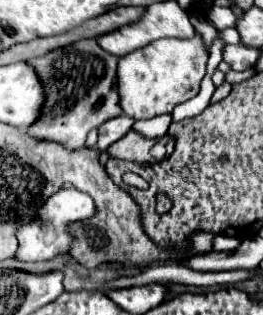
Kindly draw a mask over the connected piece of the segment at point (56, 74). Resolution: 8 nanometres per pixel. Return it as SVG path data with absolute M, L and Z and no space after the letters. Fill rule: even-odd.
M83 38L65 48L51 50L45 56L25 60L41 78L45 92L45 102L37 122L25 128L25 132L43 142L59 142L61 146L67 146L67 150L83 148L85 138L93 128L99 128L109 118L121 114L115 86L117 60L119 58L113 54L101 50L93 38Z

